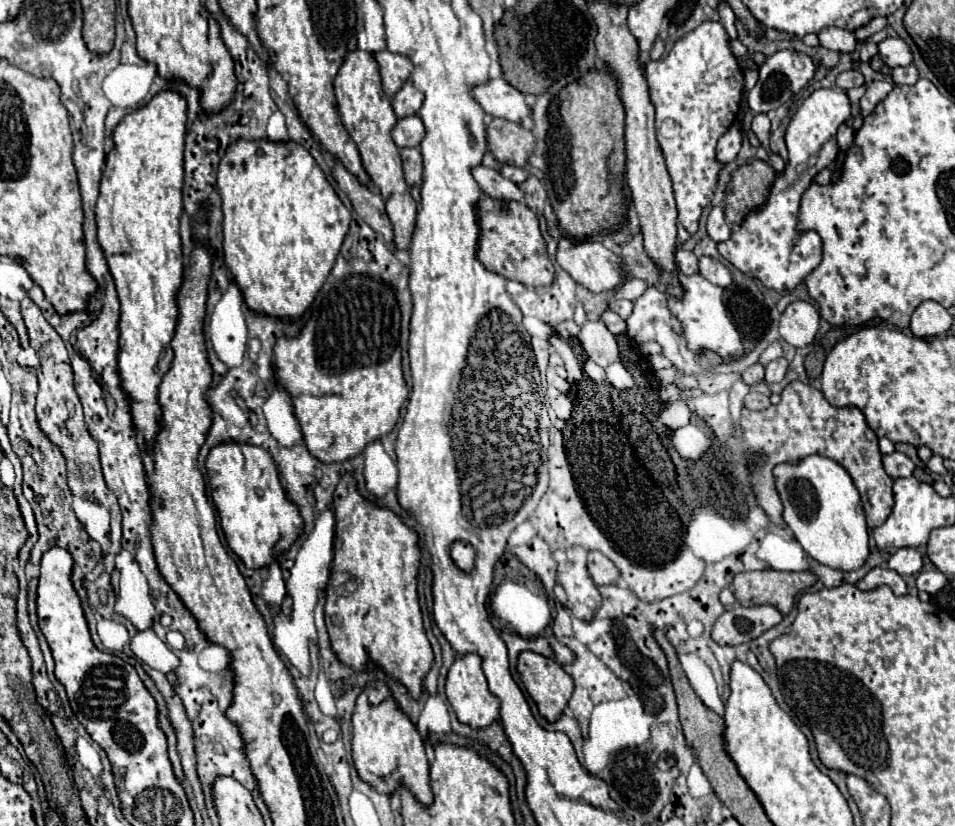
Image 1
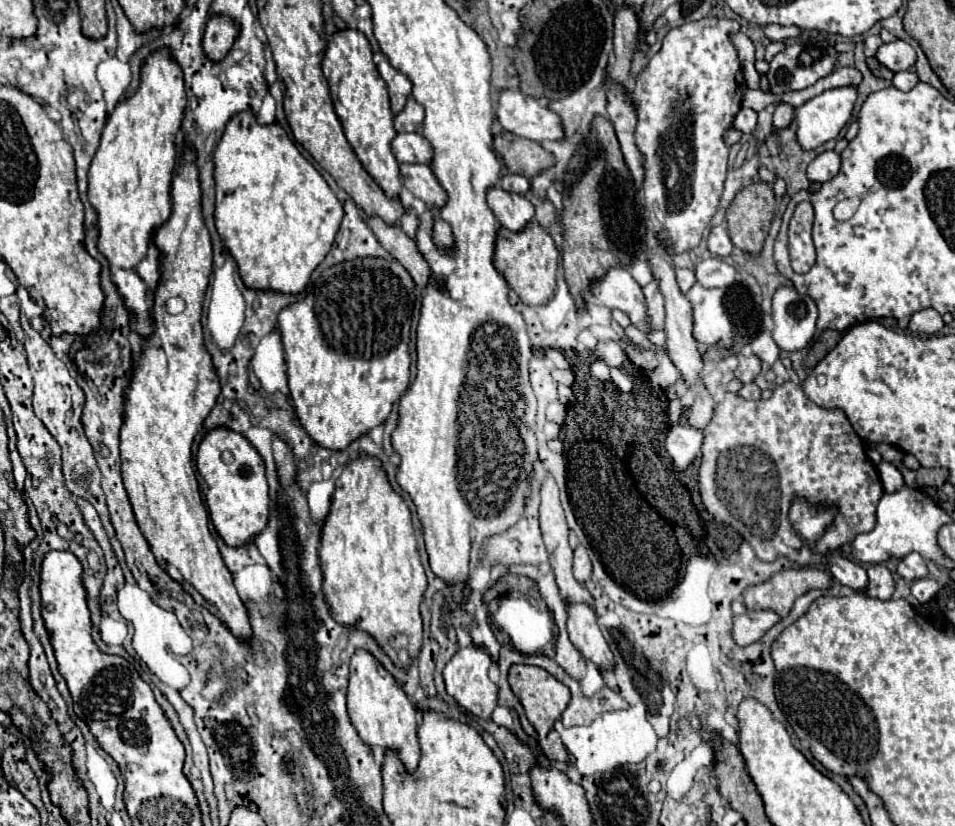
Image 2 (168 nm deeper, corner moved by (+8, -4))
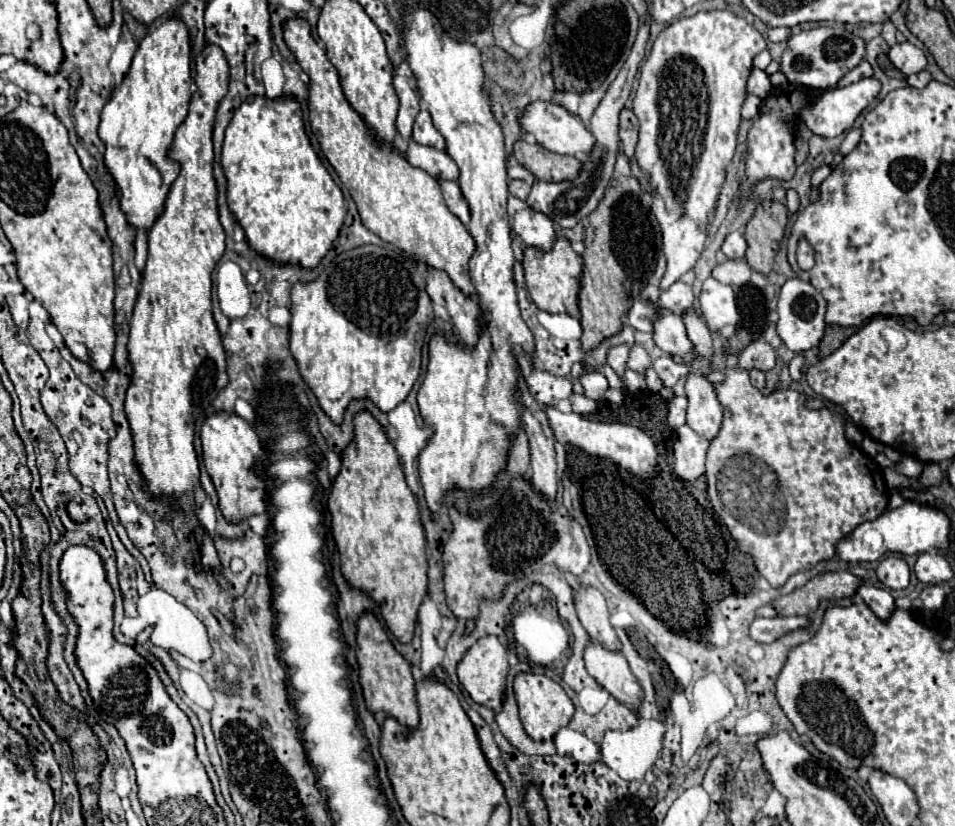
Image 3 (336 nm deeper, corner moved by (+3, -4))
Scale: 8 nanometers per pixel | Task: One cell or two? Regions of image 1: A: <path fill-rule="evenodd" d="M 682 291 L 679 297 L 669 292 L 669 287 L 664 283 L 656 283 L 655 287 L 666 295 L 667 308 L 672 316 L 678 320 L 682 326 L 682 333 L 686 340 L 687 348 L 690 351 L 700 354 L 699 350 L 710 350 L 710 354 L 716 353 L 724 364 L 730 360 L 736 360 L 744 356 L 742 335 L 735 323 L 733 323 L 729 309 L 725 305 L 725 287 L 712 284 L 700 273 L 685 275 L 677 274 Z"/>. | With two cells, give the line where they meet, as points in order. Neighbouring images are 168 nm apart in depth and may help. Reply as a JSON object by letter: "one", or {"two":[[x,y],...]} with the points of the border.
{"A":"one"}

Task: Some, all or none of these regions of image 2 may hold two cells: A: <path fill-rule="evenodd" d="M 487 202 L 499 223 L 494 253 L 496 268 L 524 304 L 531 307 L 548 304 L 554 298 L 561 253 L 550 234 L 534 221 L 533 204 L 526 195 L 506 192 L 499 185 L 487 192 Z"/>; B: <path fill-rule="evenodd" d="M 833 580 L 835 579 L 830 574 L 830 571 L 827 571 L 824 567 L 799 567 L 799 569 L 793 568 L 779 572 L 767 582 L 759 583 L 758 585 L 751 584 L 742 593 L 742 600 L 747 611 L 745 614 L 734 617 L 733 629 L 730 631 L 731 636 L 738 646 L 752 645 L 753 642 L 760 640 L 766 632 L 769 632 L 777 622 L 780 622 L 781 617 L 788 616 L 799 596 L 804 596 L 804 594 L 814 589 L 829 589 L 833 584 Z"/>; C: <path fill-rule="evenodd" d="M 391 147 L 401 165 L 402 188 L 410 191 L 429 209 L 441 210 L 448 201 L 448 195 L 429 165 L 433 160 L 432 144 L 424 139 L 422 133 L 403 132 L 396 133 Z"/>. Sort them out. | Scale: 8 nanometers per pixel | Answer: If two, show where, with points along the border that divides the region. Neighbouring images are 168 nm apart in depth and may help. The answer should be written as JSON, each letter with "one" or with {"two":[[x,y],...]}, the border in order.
{"A":{"two":[[533,221],[530,221],[519,231],[508,230],[502,226],[499,227]]},"B":{"two":[[747,611],[750,609],[772,609],[780,617]]},"C":{"two":[[401,165],[403,163],[424,163],[428,165]]}}

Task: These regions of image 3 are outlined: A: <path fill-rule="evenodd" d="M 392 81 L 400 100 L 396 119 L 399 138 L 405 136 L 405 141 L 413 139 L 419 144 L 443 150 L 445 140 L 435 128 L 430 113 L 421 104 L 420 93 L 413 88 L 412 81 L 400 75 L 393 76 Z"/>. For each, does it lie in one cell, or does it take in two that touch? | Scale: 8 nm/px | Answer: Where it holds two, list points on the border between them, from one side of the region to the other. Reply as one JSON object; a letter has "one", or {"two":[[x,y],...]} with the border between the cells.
{"A":{"two":[[422,105],[412,122],[409,133],[411,138]]}}

